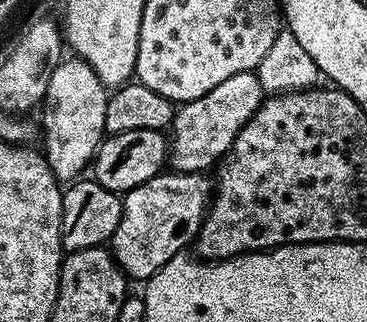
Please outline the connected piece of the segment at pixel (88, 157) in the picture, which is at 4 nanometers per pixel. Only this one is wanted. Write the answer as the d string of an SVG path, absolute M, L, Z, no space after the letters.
M77 56L59 62L50 74L46 96L40 107L40 134L44 142L46 138L44 157L55 178L77 179L81 175L78 173L93 163L98 145L106 134L107 97L108 88L100 76L96 76L91 66Z

